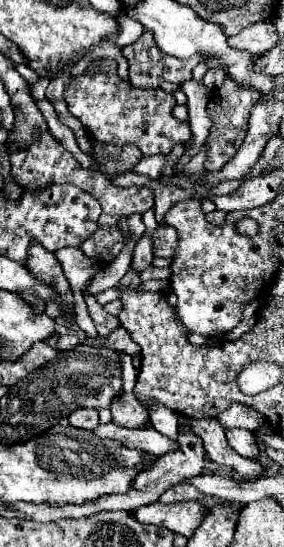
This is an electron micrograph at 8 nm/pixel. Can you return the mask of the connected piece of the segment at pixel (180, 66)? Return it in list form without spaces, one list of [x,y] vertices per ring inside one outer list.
[[[144,28],[142,36],[122,48],[122,54],[128,58],[128,82],[136,88],[158,88],[162,82],[182,84],[192,80],[192,70],[203,58],[194,55],[188,60],[178,60],[174,56],[162,54],[150,34]]]

